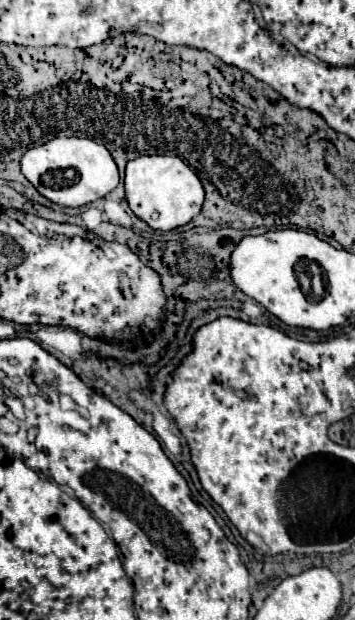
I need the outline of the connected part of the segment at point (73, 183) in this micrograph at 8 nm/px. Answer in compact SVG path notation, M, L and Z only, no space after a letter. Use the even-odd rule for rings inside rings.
M55 137L49 143L31 147L21 159L21 171L43 197L63 207L93 203L119 183L119 171L109 151L91 139L79 137Z

